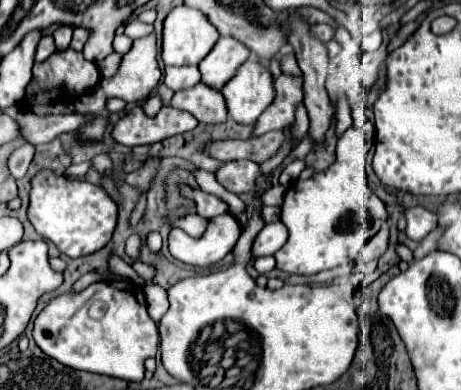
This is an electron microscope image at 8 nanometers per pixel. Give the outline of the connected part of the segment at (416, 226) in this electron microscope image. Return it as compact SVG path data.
M409 206L405 208L405 218L407 218L407 230L405 234L411 240L423 240L431 230L435 230L439 226L437 214L429 208L423 206Z

